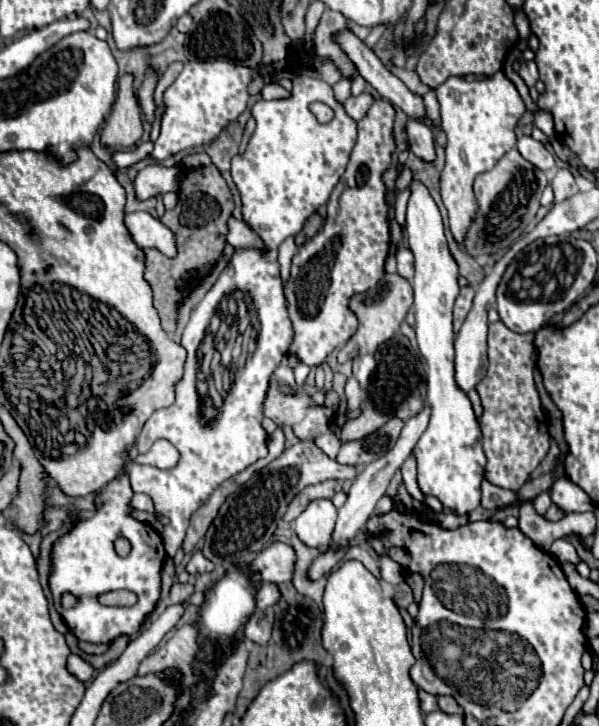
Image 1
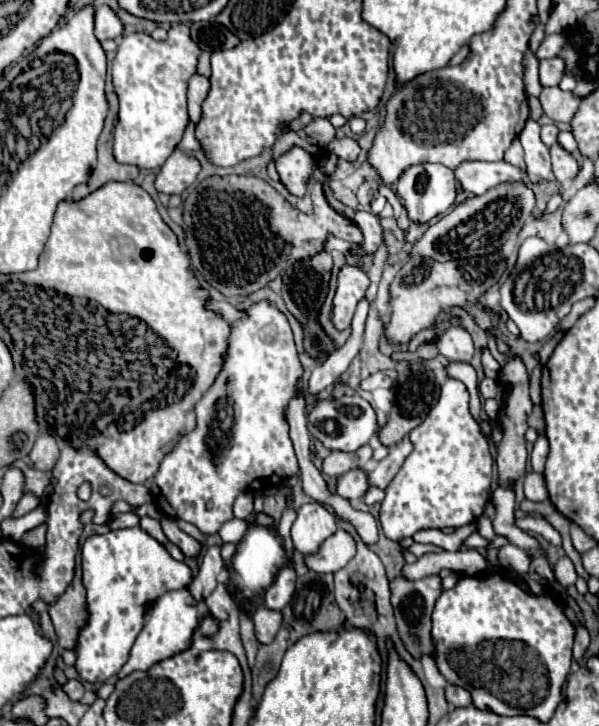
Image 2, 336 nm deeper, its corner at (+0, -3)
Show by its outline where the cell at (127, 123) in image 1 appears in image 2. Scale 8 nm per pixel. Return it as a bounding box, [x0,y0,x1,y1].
[71,86,139,200]

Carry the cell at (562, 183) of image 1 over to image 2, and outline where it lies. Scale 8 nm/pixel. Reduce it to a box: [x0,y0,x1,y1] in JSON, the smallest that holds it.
[551,144,579,184]

